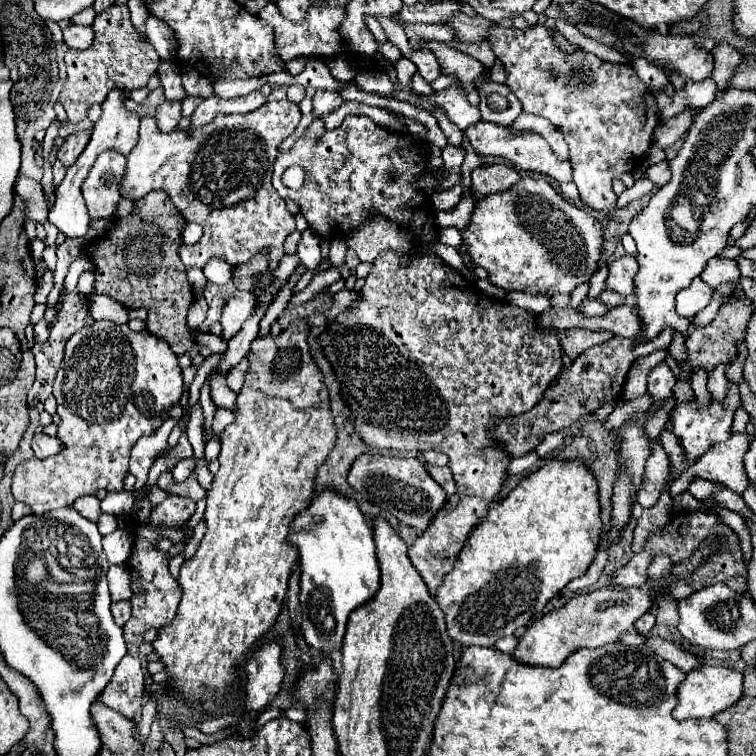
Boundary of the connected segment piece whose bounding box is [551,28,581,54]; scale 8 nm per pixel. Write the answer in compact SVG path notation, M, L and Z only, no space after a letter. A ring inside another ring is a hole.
M551 28L551 36L553 36L553 44L555 44L555 48L559 48L559 50L565 52L565 54L573 54L575 50L581 50L577 44L571 44L563 34L559 34L555 28Z

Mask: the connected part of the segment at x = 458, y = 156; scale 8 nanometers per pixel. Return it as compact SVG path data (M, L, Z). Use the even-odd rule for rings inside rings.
M445 146L443 148L443 162L445 162L445 172L447 176L457 176L457 170L461 170L465 150L455 148L455 146Z

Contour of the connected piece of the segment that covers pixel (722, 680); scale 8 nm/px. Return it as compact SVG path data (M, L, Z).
M701 666L687 674L685 682L679 686L679 704L675 708L677 720L689 718L713 718L715 714L737 704L743 696L743 674L725 666Z

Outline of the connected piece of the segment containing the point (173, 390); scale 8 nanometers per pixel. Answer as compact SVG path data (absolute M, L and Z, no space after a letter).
M97 320L91 326L85 326L83 330L75 332L67 342L65 358L53 384L57 414L61 418L57 438L61 440L63 450L43 460L23 460L13 474L13 498L17 502L29 504L35 514L45 514L53 508L71 506L81 496L97 494L97 490L123 490L123 480L129 474L131 448L141 436L153 434L169 418L169 410L181 400L183 390L185 384L177 356L165 340L149 334L147 330L131 332L127 324Z

